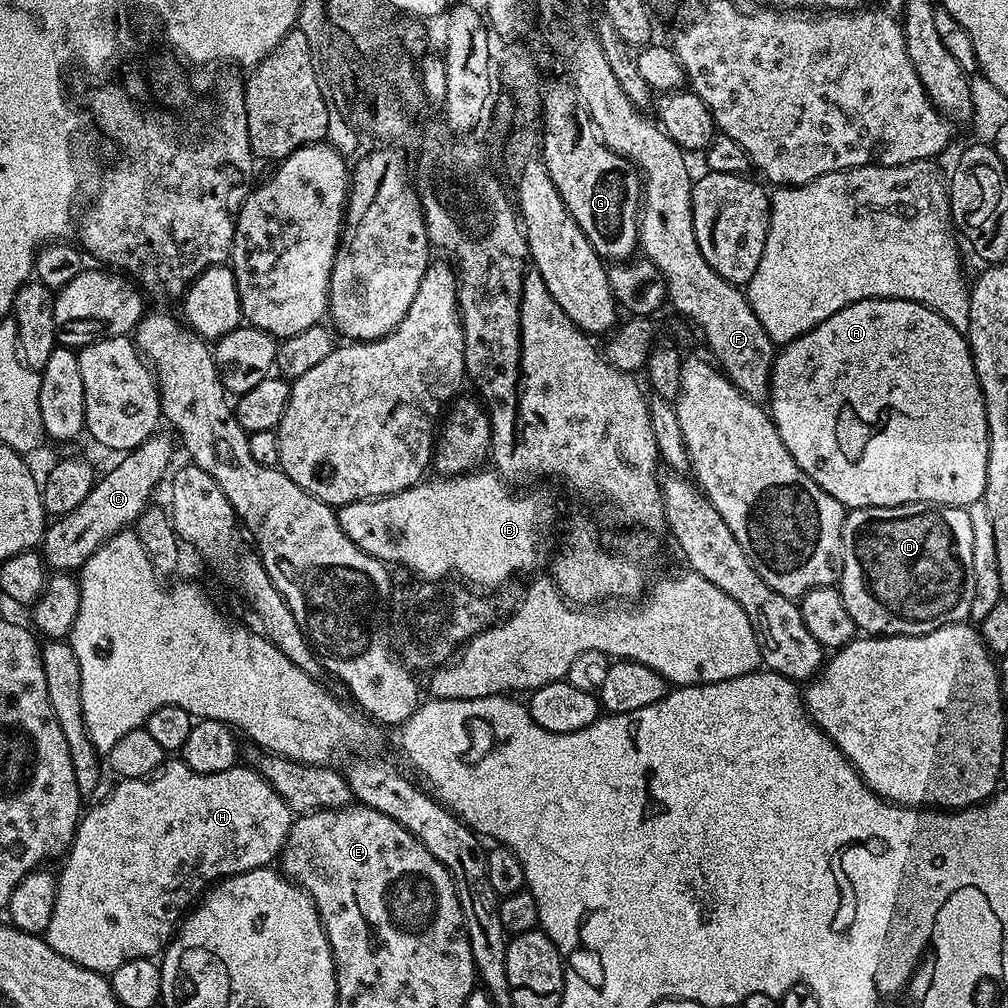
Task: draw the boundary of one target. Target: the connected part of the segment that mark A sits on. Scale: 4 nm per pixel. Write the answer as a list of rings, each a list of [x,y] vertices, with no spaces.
[[[863,300],[854,302],[838,314],[830,314],[826,322],[814,326],[806,334],[794,338],[775,353],[770,381],[770,415],[786,450],[798,462],[800,469],[819,488],[826,490],[845,509],[885,508],[903,504],[925,506],[947,506],[967,508],[969,504],[984,499],[986,488],[986,458],[988,457],[988,427],[986,426],[986,406],[982,390],[978,386],[978,374],[974,374],[972,351],[968,349],[965,333],[959,332],[946,318],[934,310],[909,300]]]

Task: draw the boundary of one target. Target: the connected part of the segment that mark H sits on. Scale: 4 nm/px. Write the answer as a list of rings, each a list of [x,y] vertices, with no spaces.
[[[168,758],[152,773],[150,778],[121,779],[116,783],[120,784],[114,785],[109,790],[108,797],[101,804],[94,805],[89,812],[87,809],[77,823],[76,834],[72,837],[72,843],[62,860],[64,869],[59,869],[58,872],[56,897],[46,933],[48,945],[54,950],[58,950],[58,954],[62,954],[62,958],[70,958],[70,962],[101,974],[116,972],[118,966],[122,966],[127,960],[146,960],[159,957],[168,947],[182,917],[193,907],[194,901],[205,889],[223,877],[237,876],[255,868],[271,865],[279,857],[284,841],[288,839],[288,832],[292,829],[294,819],[293,812],[288,809],[286,802],[282,802],[282,798],[274,790],[274,786],[251,766],[237,766],[230,770],[222,770],[218,774],[198,774],[194,770],[190,770],[190,766],[186,766],[183,759]]]

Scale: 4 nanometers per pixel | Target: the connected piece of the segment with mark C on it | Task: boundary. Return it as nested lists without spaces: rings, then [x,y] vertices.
[[[153,434],[149,436],[148,439],[144,441],[144,443],[138,445],[137,448],[132,449],[131,452],[123,453],[123,455],[121,455],[119,459],[117,459],[120,461],[118,461],[117,464],[114,465],[113,468],[110,469],[109,472],[105,474],[105,476],[103,473],[103,475],[101,475],[99,479],[97,479],[96,483],[93,484],[92,489],[90,490],[90,494],[86,494],[86,498],[82,498],[82,502],[78,506],[74,506],[74,510],[70,510],[70,514],[66,514],[65,516],[53,519],[51,523],[49,523],[47,527],[45,527],[44,538],[42,541],[42,555],[44,557],[45,565],[47,565],[47,567],[51,569],[53,573],[58,573],[58,572],[66,572],[69,574],[75,573],[77,570],[80,569],[80,567],[83,564],[85,564],[85,562],[87,562],[90,559],[90,557],[94,555],[96,551],[99,550],[101,546],[103,546],[103,544],[105,544],[105,542],[108,541],[108,539],[111,536],[117,536],[119,532],[123,532],[129,526],[135,525],[136,519],[138,519],[138,517],[140,517],[140,515],[143,514],[145,508],[149,507],[151,500],[148,499],[151,498],[152,491],[154,491],[155,488],[159,486],[160,479],[163,478],[164,471],[167,470],[168,463],[170,463],[172,460],[172,444],[170,441],[167,440],[166,437],[160,435],[161,434]]]

